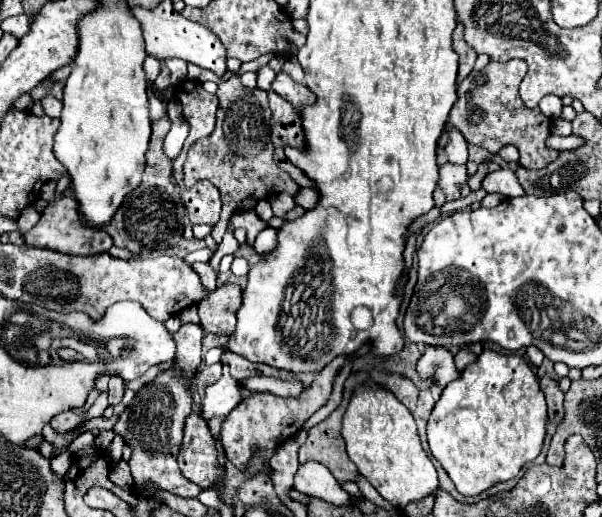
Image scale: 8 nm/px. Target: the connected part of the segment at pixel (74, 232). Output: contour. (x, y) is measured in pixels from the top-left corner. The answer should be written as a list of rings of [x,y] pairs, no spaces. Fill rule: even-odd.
[[[64,196],[62,200],[48,204],[48,208],[42,212],[40,222],[24,234],[26,244],[34,242],[36,248],[50,248],[50,250],[66,252],[66,254],[74,254],[74,256],[92,256],[92,254],[106,252],[112,246],[112,238],[102,230],[80,228],[80,222],[76,216],[78,216],[76,214],[76,202],[70,196]],[[72,216],[74,216],[74,220],[72,220]]]

